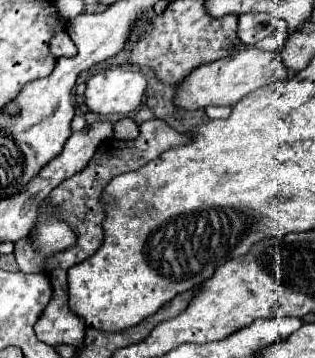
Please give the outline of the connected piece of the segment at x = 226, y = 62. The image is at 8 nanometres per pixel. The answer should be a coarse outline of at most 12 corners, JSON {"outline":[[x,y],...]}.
{"outline":[[248,47],[180,83],[184,109],[236,105],[286,81],[280,55]]}

